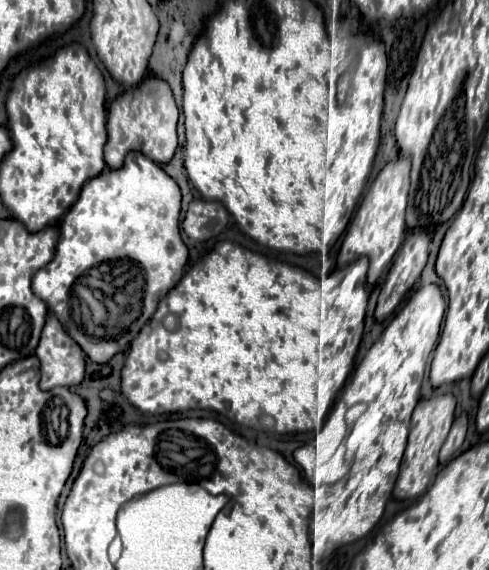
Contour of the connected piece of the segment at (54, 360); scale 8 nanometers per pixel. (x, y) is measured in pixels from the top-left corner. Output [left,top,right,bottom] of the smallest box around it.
[36,313,86,391]

